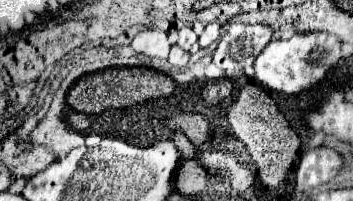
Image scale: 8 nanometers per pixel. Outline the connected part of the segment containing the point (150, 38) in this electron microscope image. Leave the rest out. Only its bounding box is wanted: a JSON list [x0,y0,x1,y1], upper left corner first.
[131,29,171,59]

